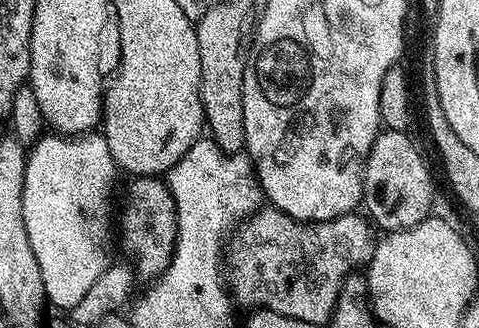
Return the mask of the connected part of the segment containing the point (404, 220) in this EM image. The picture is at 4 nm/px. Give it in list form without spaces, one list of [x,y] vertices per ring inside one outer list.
[[[380,130],[367,155],[367,163],[363,167],[362,206],[367,207],[366,214],[370,222],[383,233],[412,227],[432,214],[431,198],[435,195],[435,187],[431,184],[431,171],[427,168],[422,153],[415,148],[415,143],[409,136],[407,131]]]

